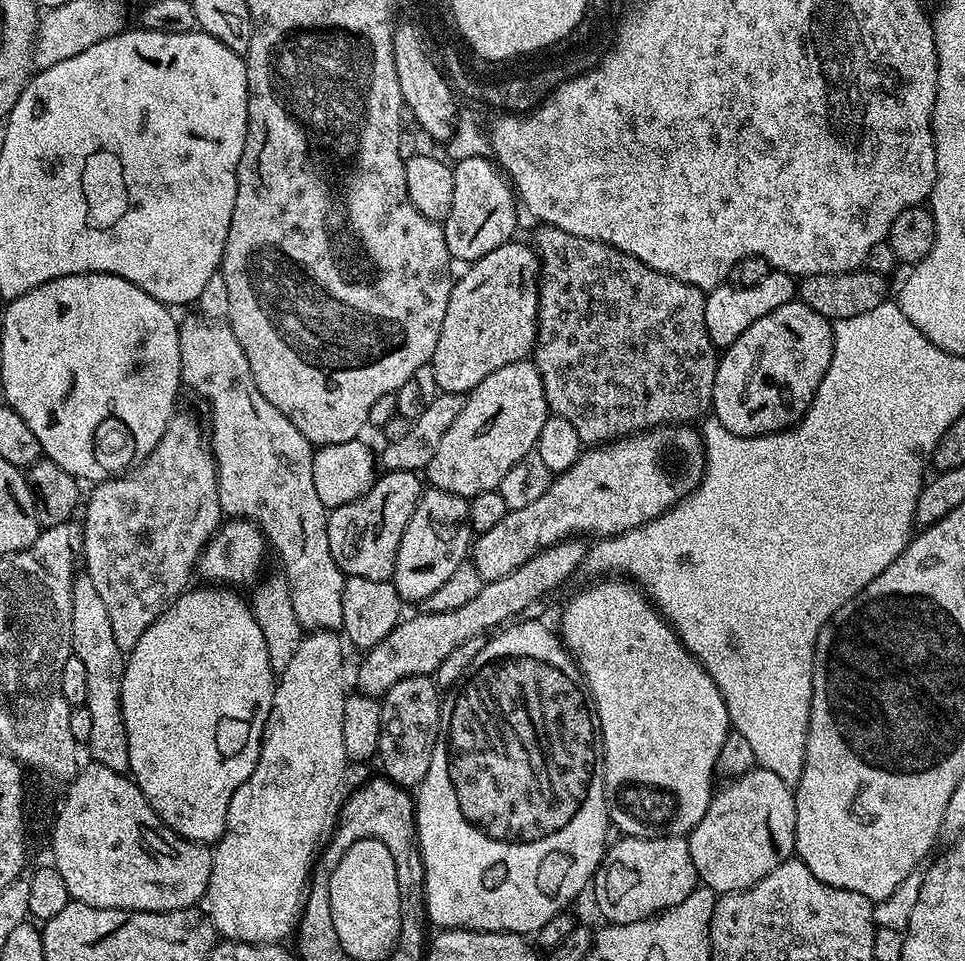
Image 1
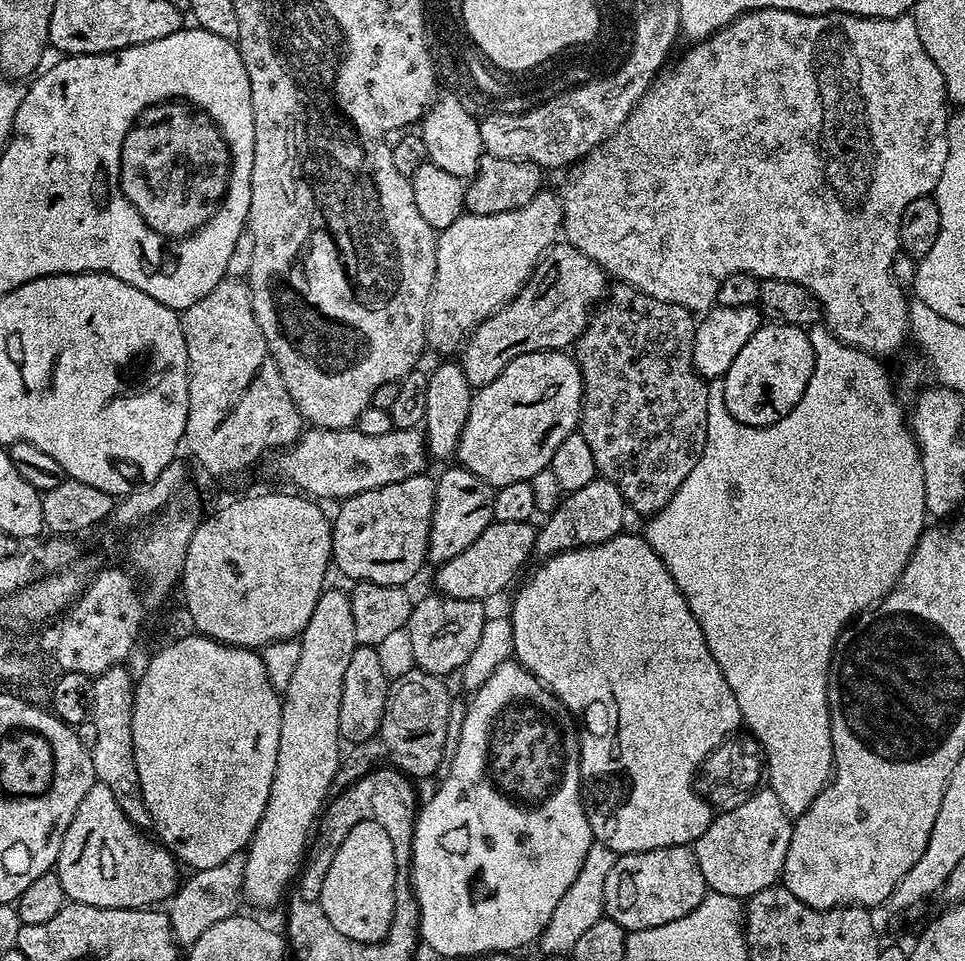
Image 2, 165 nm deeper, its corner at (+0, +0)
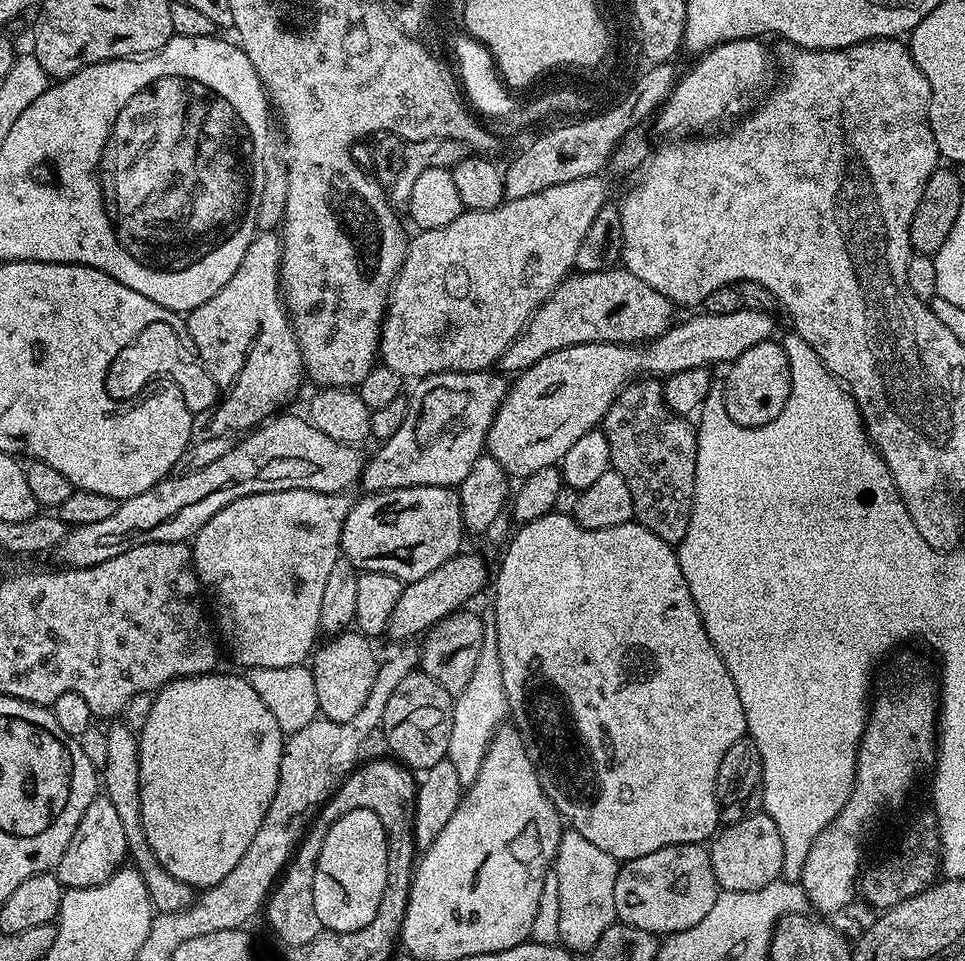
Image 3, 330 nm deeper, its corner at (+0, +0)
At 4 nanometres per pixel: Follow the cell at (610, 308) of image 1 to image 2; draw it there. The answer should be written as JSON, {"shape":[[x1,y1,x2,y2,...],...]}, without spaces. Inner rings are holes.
{"shape":[[613,283,607,289,602,303,593,311,588,328,574,345,576,365,580,367,580,377,584,383,584,405,580,408,578,431,590,445,590,454,594,454,597,473,605,480,613,480,618,490,624,496,624,503,629,509,641,512,644,518,651,518,674,498,674,494,682,486,686,474,694,470,702,450,706,446,706,410,708,409,708,384,694,370,694,334,698,320,687,308,674,302,662,302,658,298,650,298,650,294,642,294,634,286]]}

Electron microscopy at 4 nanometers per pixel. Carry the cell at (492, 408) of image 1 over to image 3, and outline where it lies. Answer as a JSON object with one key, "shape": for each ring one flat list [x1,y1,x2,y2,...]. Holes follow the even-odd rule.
{"shape":[[743,306,734,314,699,315,681,324,673,323,658,339,643,346,579,344,546,354,511,381,488,431,487,455,494,457,512,478,559,465,566,450,603,421,614,398,629,384,641,377,667,378,682,370,711,369,712,364,727,366,746,354,750,346,773,339,776,328,773,313]]}

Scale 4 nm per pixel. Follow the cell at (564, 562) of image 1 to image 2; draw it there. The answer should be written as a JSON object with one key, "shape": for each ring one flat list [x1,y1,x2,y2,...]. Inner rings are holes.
{"shape":[[597,478,590,481,582,490,567,493,560,505,550,513,548,520,539,525,536,534,535,555,540,558,556,556,559,552,569,552,575,548,589,548,621,535,624,528,626,505,624,496,613,480]]}

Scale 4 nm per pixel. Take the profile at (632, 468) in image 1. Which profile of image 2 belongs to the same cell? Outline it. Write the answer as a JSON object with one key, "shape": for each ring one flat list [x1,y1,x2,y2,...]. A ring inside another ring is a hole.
{"shape":[[494,522,486,526,486,530,482,530,482,534,478,534,478,538,474,538,474,542,470,542,470,546,462,550,462,554,450,558,450,562,439,565,435,569,436,584,440,587,437,589,450,598,491,601,491,596,498,595,515,578,516,571,527,562,528,555,530,557,533,555,537,531,537,525,532,522]]}

